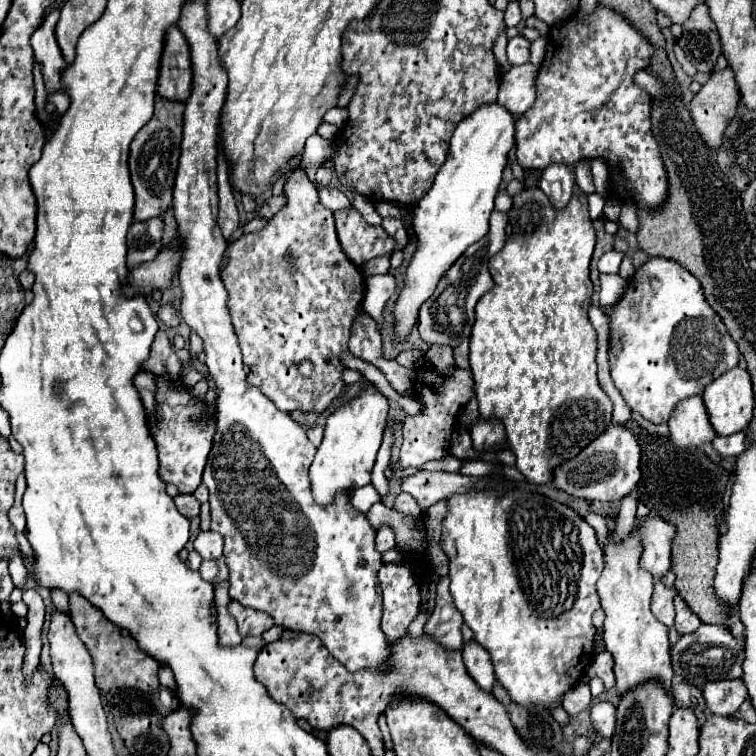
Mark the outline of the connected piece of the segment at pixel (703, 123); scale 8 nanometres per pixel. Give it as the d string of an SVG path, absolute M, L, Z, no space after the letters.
M725 68L725 70L717 72L717 74L711 74L711 78L693 96L693 100L689 104L691 120L693 120L693 126L697 128L697 134L701 136L701 140L705 140L705 146L709 150L717 152L721 148L723 132L729 126L729 120L733 120L733 116L737 112L737 104L739 104L739 90L737 90L731 68Z

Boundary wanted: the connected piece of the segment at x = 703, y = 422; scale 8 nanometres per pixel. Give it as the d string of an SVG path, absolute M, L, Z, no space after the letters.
M701 396L683 400L671 414L667 426L671 432L673 444L681 450L703 448L705 444L713 442L717 436L713 432L713 426L709 424L709 416Z

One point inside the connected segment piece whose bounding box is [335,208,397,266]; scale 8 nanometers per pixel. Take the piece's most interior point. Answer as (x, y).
(362, 242)

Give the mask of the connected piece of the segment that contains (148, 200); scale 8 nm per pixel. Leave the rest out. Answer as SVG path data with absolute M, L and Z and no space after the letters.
M157 96L153 118L135 134L129 152L131 182L135 188L135 220L157 218L171 206L171 194L175 184L175 172L179 162L179 144L183 138L183 102L173 102Z

